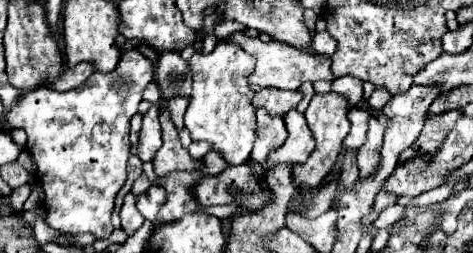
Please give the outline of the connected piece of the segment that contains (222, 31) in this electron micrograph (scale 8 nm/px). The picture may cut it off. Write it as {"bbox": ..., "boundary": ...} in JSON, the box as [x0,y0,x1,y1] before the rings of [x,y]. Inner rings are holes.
{"bbox":[216,20,248,38],"boundary":[[[222,20],[218,26],[216,26],[216,36],[218,38],[228,38],[232,36],[232,32],[244,32],[248,30],[244,24],[240,22],[232,22],[232,20]]]}

